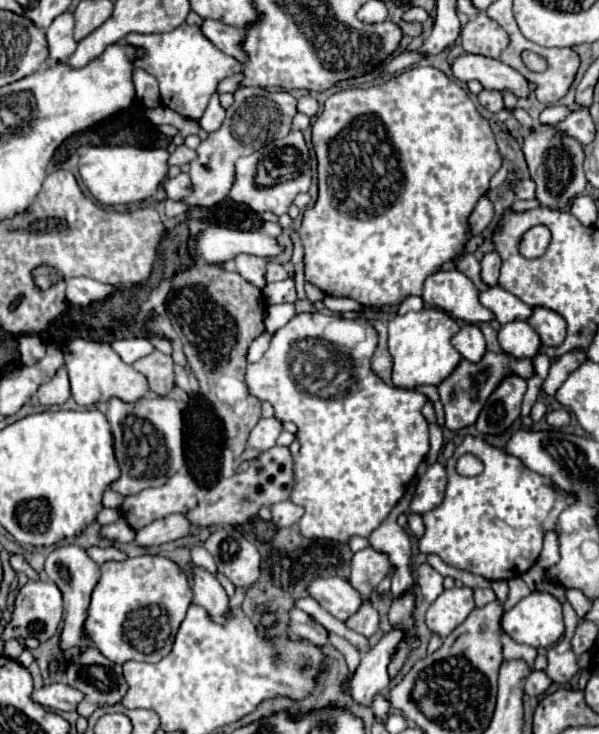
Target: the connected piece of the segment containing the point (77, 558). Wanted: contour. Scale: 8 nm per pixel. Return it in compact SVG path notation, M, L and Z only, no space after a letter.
M68 544L62 548L56 548L54 552L48 554L46 564L44 564L44 572L48 574L48 578L60 588L62 596L64 596L64 610L66 610L66 618L64 618L64 630L62 630L62 642L60 648L66 650L70 646L84 646L88 644L86 634L84 634L84 620L88 614L88 604L90 604L90 594L100 578L100 566L86 554L86 550L78 544Z

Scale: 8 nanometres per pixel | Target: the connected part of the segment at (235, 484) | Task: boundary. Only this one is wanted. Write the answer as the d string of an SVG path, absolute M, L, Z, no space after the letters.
M274 446L268 452L262 452L254 464L246 472L234 474L232 478L220 480L214 490L208 490L202 502L198 502L196 508L186 512L184 516L190 520L190 524L198 528L210 528L210 526L234 526L244 524L258 516L260 506L272 506L276 502L288 500L290 492L294 488L294 458L288 448Z

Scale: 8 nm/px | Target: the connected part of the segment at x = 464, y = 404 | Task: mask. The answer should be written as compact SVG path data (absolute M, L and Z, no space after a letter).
M488 352L482 356L482 360L478 364L470 364L470 360L460 360L458 368L454 368L454 372L438 386L438 394L440 394L440 402L444 406L446 412L446 428L450 430L460 430L466 428L470 424L476 422L480 410L484 408L488 396L498 388L498 384L510 376L516 374L524 380L534 376L534 364L532 358L512 358L506 352Z

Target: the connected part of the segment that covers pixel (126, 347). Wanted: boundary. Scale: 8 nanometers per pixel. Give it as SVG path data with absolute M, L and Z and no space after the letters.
M124 338L116 340L112 346L126 364L134 364L138 358L144 358L150 352L154 352L154 346L146 338L130 338L130 340Z

